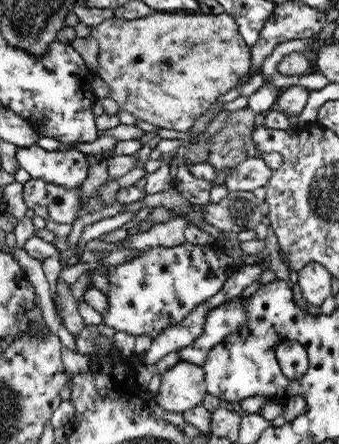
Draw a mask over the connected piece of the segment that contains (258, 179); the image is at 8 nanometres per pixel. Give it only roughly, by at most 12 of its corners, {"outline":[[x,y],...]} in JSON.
{"outline":[[254,156],[229,170],[223,184],[230,192],[253,192],[272,174]]}

